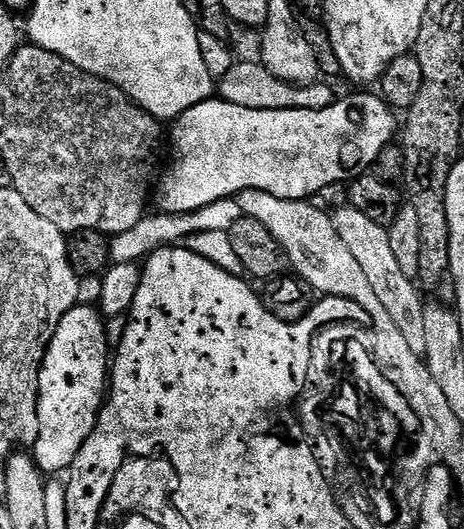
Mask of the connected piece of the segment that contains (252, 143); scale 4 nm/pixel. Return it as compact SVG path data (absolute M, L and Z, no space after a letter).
M374 94L339 97L328 108L319 110L253 110L240 108L240 104L228 104L214 96L188 108L188 112L173 119L174 131L168 134L170 170L161 171L156 186L156 202L158 198L158 206L162 209L159 211L166 216L191 214L245 190L263 190L284 200L300 202L313 199L313 194L337 182L346 184L361 178L373 167L379 152L396 138L395 111Z

